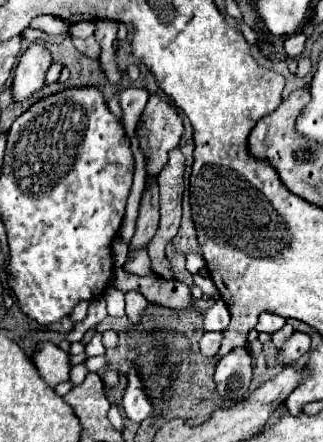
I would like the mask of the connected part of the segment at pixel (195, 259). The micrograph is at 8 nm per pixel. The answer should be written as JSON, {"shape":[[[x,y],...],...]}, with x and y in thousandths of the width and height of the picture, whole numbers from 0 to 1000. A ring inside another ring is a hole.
{"shape":[[[588,570],[576,577],[576,606],[591,620],[607,620],[635,604],[635,588],[616,572]]]}

